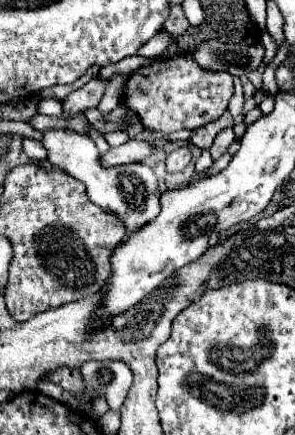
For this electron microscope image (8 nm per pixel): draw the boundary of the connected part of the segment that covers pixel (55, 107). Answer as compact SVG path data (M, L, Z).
M55 98L41 100L41 104L37 106L37 112L47 114L47 116L61 116L61 102Z

